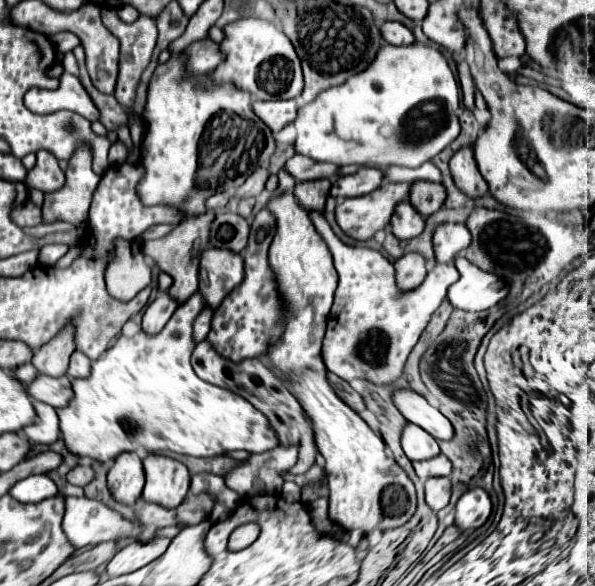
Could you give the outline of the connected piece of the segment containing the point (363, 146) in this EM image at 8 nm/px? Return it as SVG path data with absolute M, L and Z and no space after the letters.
M413 43L413 45L381 45L381 49L377 51L375 59L371 61L371 65L359 73L355 73L353 77L349 77L343 85L325 89L323 93L319 93L319 97L307 105L303 105L297 111L297 119L293 121L295 129L297 129L297 143L295 149L301 155L307 155L315 161L329 161L335 165L351 165L351 163L369 163L369 165L403 165L403 167L419 167L425 161L431 161L437 153L441 153L457 135L459 135L459 119L457 119L457 107L459 107L459 85L457 79L447 63L447 59L443 57L443 53L431 45L421 45L421 43Z

